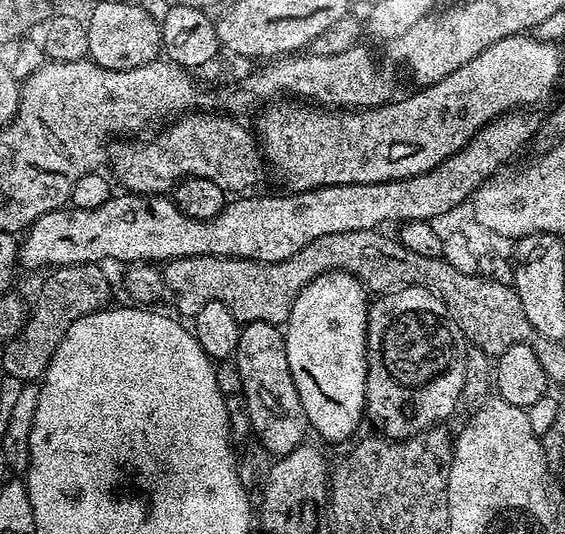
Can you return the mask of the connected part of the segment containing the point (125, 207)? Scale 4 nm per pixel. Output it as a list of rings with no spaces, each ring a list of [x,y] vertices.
[[[528,110],[503,112],[501,116],[496,116],[486,126],[482,126],[482,130],[478,130],[474,134],[474,138],[470,138],[470,142],[461,152],[456,152],[450,158],[446,158],[446,162],[434,166],[434,170],[423,172],[417,176],[411,176],[408,180],[387,180],[386,182],[370,182],[369,184],[327,184],[321,188],[311,188],[305,192],[284,194],[288,196],[248,196],[252,194],[244,194],[239,198],[233,199],[236,200],[233,204],[232,201],[225,203],[224,209],[214,218],[210,218],[209,220],[199,220],[198,218],[190,218],[186,214],[182,214],[182,210],[176,208],[176,201],[164,194],[158,196],[141,196],[139,194],[123,194],[124,196],[120,196],[120,194],[113,194],[109,200],[102,202],[102,206],[98,206],[97,208],[73,208],[71,206],[56,208],[52,212],[42,214],[42,218],[35,220],[35,222],[32,223],[32,227],[23,233],[22,243],[18,248],[18,260],[21,265],[25,264],[28,268],[45,267],[44,269],[47,269],[49,266],[66,264],[100,264],[108,259],[124,260],[123,262],[167,262],[170,260],[177,260],[183,256],[238,256],[241,260],[282,262],[283,260],[288,260],[292,256],[296,256],[298,250],[302,250],[310,242],[314,242],[326,234],[338,234],[339,232],[349,232],[350,230],[370,230],[371,228],[379,229],[381,226],[384,226],[380,224],[386,223],[387,220],[400,220],[399,222],[422,220],[430,222],[436,215],[445,214],[447,211],[450,211],[452,207],[458,207],[465,203],[465,201],[475,194],[491,176],[497,175],[497,173],[507,165],[504,164],[507,160],[514,159],[515,156],[519,154],[520,148],[527,146],[528,139],[530,139],[531,136],[535,137],[538,132],[538,120],[535,120],[530,113],[531,111]]]

